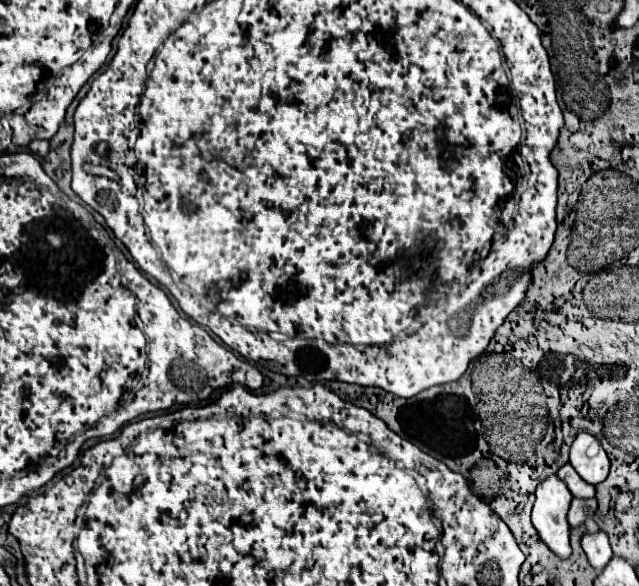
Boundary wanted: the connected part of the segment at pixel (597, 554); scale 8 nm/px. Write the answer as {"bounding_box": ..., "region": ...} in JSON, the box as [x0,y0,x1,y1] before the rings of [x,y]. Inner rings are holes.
{"bounding_box":[581,530,613,570],"region":[[[601,530],[595,532],[595,534],[585,532],[581,536],[581,546],[583,546],[585,554],[587,554],[589,564],[595,570],[603,570],[607,566],[607,562],[613,558],[613,552],[611,552],[611,546],[609,546],[609,538]]]}

